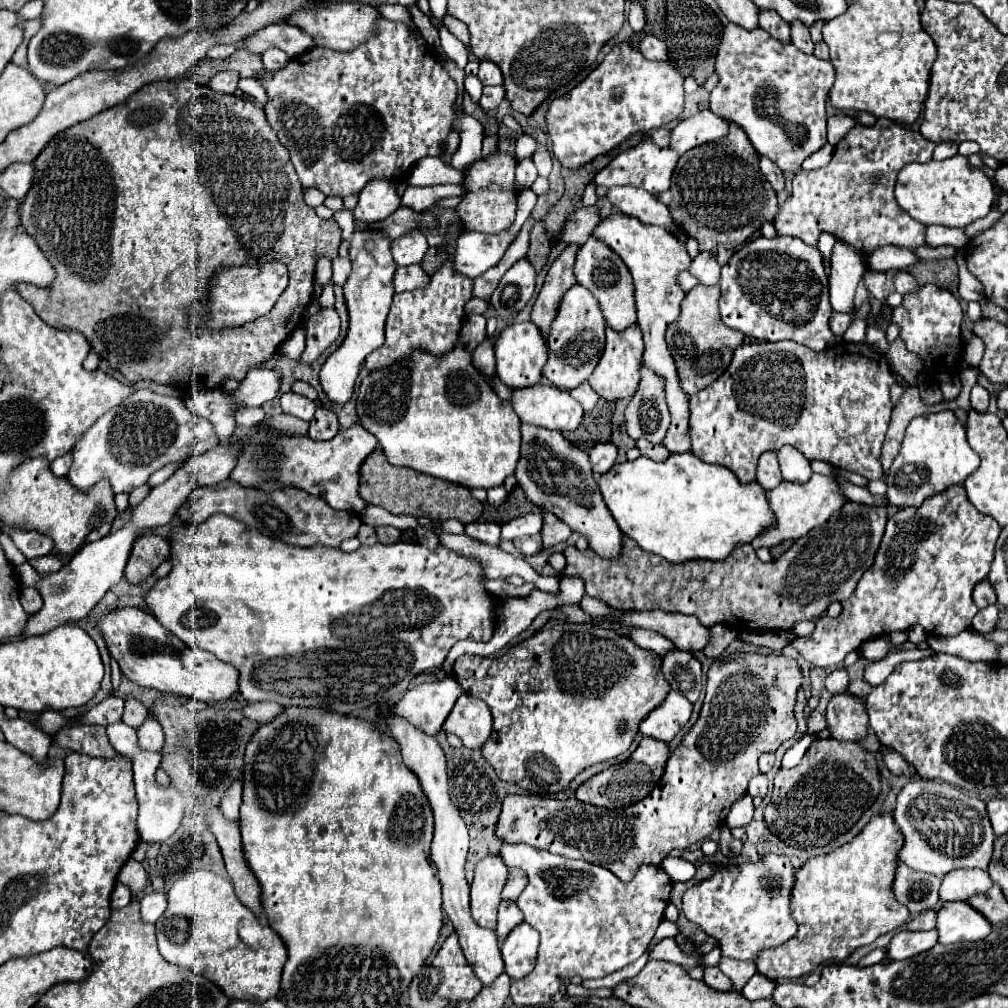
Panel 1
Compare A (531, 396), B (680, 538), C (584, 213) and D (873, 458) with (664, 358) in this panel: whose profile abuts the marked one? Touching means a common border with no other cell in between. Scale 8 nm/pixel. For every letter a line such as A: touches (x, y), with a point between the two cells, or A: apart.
A: apart
B: touches (681, 453)
C: touches (595, 226)
D: touches (688, 424)

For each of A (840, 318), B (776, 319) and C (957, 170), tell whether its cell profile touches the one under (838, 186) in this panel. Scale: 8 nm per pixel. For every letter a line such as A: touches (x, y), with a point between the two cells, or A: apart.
A: apart
B: touches (798, 239)
C: touches (896, 200)

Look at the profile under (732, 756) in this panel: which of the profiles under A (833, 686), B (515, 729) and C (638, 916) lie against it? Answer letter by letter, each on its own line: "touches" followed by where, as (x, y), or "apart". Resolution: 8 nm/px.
A: apart
B: touches (541, 794)
C: touches (583, 859)

